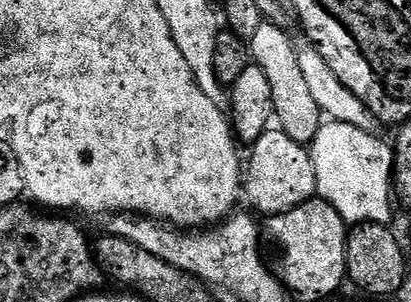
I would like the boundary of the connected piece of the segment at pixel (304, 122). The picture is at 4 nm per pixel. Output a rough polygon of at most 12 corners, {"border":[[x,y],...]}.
{"border":[[283,25],[248,41],[277,127],[309,146],[324,117]]}

